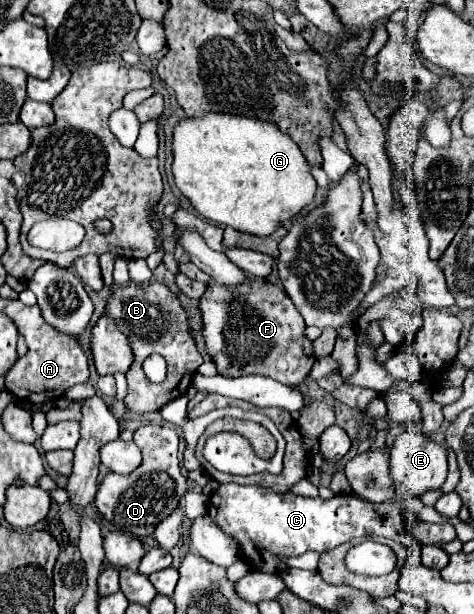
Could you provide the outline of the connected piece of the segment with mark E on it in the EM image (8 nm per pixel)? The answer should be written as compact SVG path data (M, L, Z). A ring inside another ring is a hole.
M408 426L406 430L395 438L395 444L389 452L391 462L391 478L395 482L395 488L399 494L409 494L413 498L423 496L427 490L441 488L447 476L447 452L443 446L433 442L429 436L416 427Z

